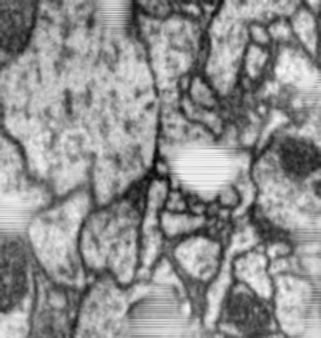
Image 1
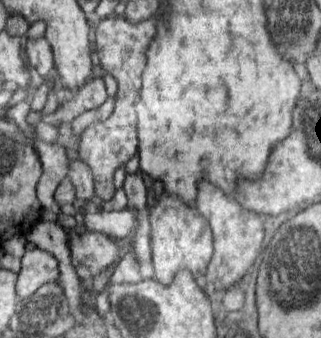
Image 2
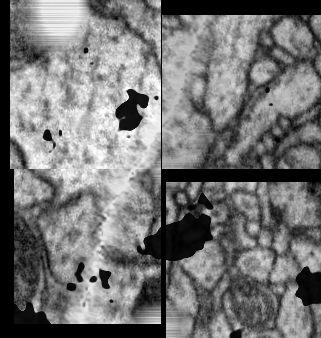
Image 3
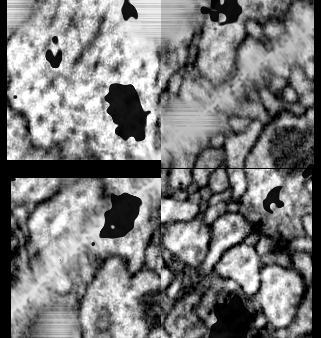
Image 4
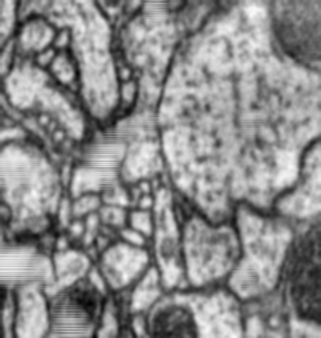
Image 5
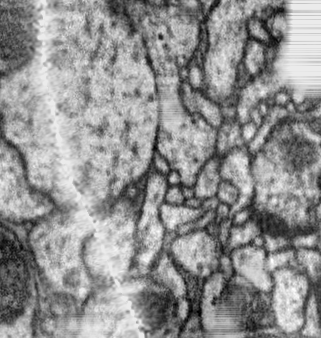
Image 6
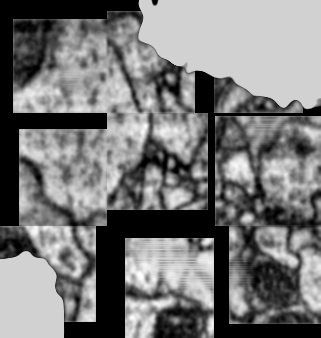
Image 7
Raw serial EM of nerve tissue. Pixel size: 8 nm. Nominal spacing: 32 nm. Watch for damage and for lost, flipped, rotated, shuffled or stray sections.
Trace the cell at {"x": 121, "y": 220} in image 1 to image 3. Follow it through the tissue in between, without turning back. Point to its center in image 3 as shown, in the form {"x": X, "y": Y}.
{"x": 121, "y": 221}

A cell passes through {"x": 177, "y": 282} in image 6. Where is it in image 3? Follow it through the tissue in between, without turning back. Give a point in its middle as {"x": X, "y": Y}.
{"x": 181, "y": 291}

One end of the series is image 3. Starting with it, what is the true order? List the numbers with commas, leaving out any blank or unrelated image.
3, 5, 7, 6, 1, 2, 4

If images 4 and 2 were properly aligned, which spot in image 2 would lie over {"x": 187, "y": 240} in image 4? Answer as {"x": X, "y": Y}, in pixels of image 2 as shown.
{"x": 92, "y": 250}

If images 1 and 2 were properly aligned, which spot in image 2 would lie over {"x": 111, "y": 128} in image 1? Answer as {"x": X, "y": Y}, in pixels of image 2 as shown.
{"x": 182, "y": 129}

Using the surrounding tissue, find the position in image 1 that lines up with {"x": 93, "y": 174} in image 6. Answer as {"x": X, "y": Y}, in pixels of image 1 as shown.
{"x": 96, "y": 180}

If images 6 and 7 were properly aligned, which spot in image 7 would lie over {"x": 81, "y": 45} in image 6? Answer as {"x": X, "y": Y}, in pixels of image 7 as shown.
{"x": 88, "y": 69}

